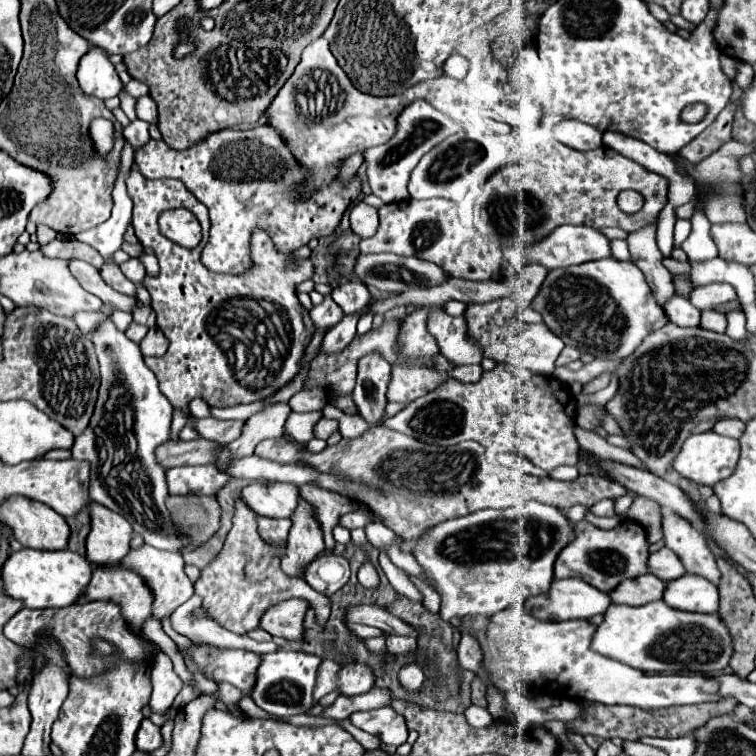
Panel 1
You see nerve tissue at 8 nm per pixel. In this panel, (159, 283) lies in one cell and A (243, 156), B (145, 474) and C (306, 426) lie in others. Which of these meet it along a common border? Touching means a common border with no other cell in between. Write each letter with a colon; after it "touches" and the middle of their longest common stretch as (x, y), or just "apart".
A: touches (209, 226)
B: touches (158, 382)
C: apart

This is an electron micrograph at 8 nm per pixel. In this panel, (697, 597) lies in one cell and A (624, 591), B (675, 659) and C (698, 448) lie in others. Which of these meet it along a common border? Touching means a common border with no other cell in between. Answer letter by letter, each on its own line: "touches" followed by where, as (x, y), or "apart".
A: touches (664, 591)
B: touches (687, 610)
C: apart

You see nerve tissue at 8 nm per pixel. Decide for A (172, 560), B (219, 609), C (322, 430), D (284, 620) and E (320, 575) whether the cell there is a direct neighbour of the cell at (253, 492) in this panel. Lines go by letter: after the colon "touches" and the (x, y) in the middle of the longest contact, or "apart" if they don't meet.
A: apart
B: touches (247, 505)
C: apart
D: apart
E: apart

